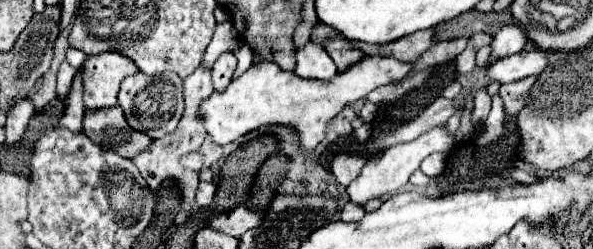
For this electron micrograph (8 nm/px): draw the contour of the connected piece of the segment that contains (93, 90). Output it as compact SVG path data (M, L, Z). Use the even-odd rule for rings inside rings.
M100 53L94 57L86 57L84 67L86 109L114 107L122 79L140 71L132 59L120 53Z

